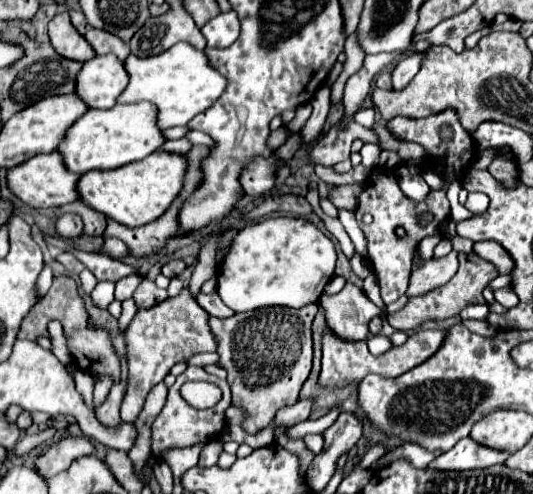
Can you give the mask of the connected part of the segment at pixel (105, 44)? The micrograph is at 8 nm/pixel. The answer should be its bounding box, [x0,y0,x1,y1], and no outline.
[85,29,129,61]

